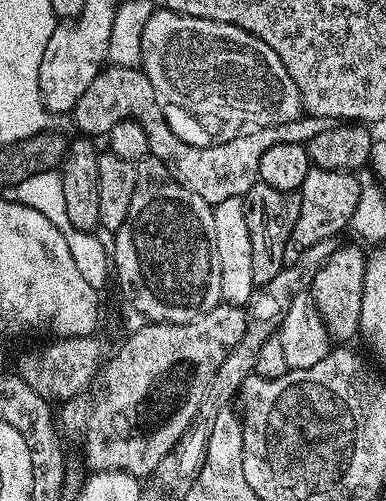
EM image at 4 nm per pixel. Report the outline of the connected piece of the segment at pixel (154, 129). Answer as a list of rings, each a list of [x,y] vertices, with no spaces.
[[[107,65],[100,70],[97,77],[93,77],[93,85],[81,93],[74,111],[70,112],[69,119],[75,122],[76,132],[82,133],[87,137],[103,137],[108,131],[126,119],[136,119],[145,129],[145,137],[149,137],[149,149],[154,158],[161,160],[167,168],[170,169],[171,175],[178,183],[184,183],[197,197],[201,197],[207,203],[212,205],[226,201],[229,197],[238,195],[246,196],[249,189],[254,183],[259,182],[259,170],[261,169],[261,155],[265,149],[270,149],[272,145],[278,143],[302,143],[306,144],[317,133],[325,133],[325,129],[333,129],[337,122],[333,117],[317,117],[316,115],[307,115],[282,123],[276,127],[257,127],[248,129],[242,133],[236,133],[232,139],[223,139],[219,143],[211,143],[208,147],[198,147],[195,143],[186,143],[173,128],[167,124],[167,119],[163,116],[164,104],[155,90],[155,86],[149,81],[149,77],[139,67],[116,67]]]

